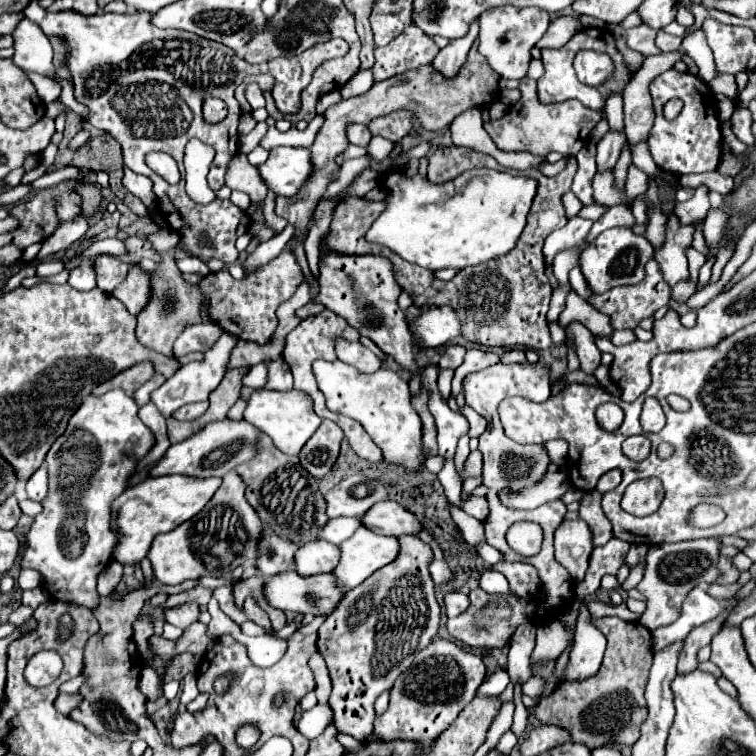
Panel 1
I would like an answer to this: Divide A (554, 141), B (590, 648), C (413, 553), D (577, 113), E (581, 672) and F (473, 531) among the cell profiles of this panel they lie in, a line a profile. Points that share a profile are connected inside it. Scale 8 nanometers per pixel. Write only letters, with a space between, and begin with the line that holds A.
A D
B E
C
F

